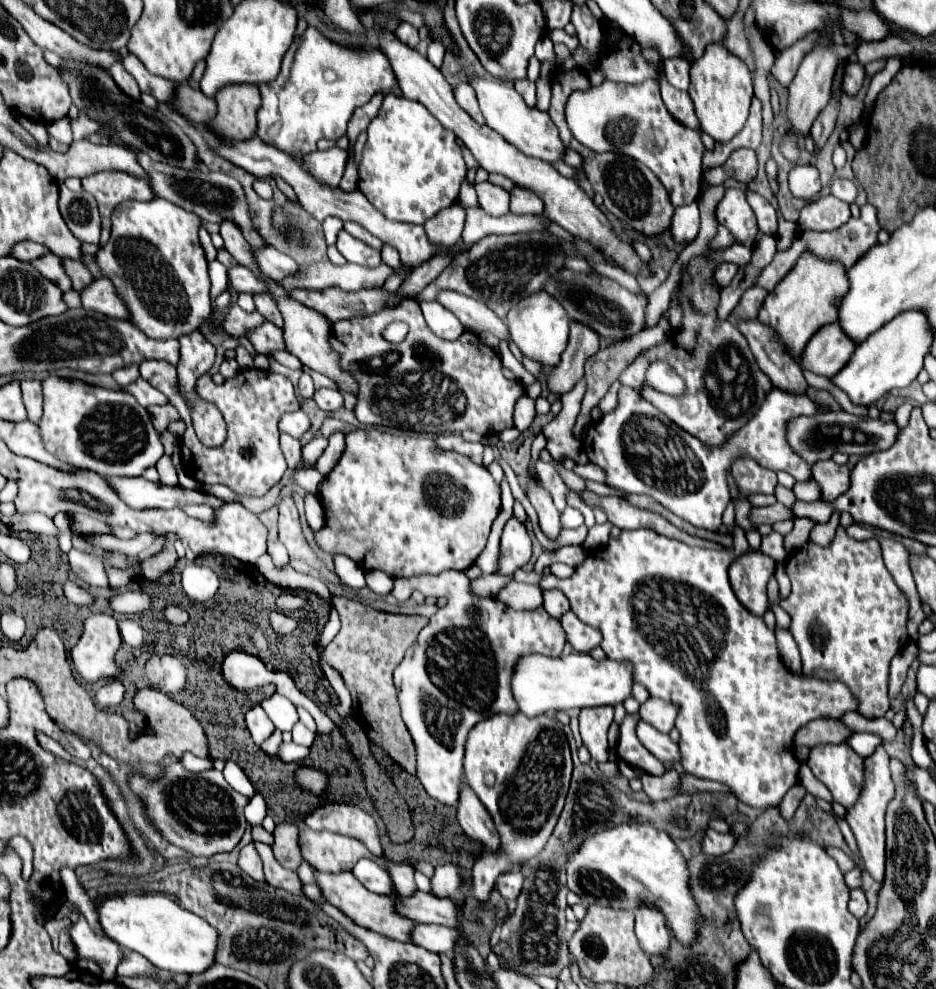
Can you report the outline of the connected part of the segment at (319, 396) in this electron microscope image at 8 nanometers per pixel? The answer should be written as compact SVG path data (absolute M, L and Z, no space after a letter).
M320 388L320 390L316 390L314 402L316 402L322 410L326 410L326 412L334 412L334 410L338 410L338 408L344 406L342 394L340 394L338 390L330 390L330 388Z

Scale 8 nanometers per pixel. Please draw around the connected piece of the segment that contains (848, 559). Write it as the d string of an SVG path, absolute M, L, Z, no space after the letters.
M840 526L832 544L820 548L812 542L806 542L798 556L796 572L790 572L792 592L780 604L792 618L790 634L794 636L800 654L802 654L802 672L806 676L822 678L822 680L838 680L858 696L858 712L866 718L884 716L890 710L888 698L888 666L894 654L908 642L906 620L908 620L908 596L896 586L892 574L886 570L882 560L882 548L878 538L870 540L854 540Z

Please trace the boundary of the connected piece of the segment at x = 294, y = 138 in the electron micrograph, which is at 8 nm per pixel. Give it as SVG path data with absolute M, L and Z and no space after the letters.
M308 28L294 46L290 70L282 70L274 82L260 86L262 106L256 132L262 142L274 144L274 148L290 156L314 152L320 138L342 138L354 108L366 104L372 94L398 94L390 62L376 48L348 50L324 38L316 28Z

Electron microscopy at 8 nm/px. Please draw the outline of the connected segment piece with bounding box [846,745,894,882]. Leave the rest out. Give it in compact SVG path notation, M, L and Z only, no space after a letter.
M881 745L876 748L876 752L872 756L864 758L866 780L864 780L862 792L860 792L856 804L846 810L846 822L850 824L850 828L854 832L864 866L878 882L882 882L882 878L884 878L884 814L886 814L888 802L894 798L894 782L890 778L889 761L890 757Z

